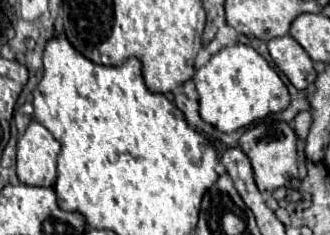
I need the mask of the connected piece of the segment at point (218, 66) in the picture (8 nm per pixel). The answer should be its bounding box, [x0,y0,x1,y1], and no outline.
[193,43,289,133]

